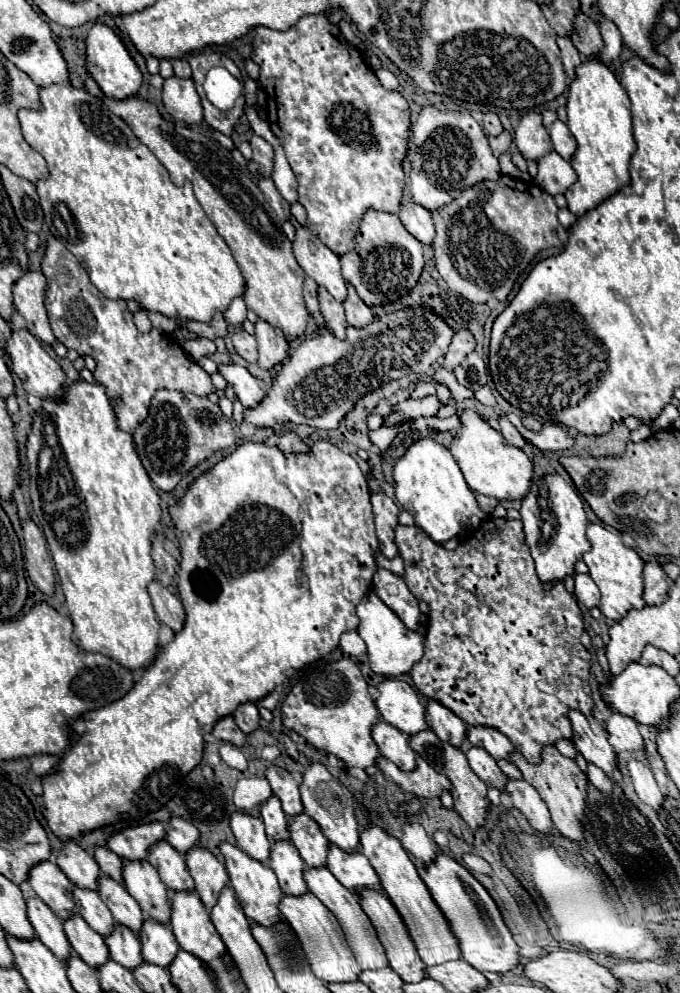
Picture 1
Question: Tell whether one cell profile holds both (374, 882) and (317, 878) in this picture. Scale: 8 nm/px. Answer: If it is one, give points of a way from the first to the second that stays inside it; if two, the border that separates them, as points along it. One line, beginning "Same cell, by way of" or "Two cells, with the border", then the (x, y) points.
Two cells, with the border (326, 867), (346, 889), (355, 893), (355, 896), (359, 896)

